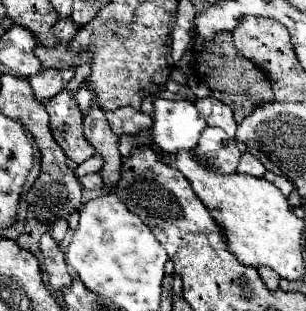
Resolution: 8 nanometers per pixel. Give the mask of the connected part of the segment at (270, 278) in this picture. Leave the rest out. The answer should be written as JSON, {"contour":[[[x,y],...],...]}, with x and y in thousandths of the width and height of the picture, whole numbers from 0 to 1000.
{"contour":[[[840,862],[846,868],[846,881],[853,881],[853,894],[859,894],[859,907],[866,907],[866,920],[886,932],[886,939],[899,939],[905,926],[912,926],[912,881],[905,875],[892,875],[886,862]]]}

